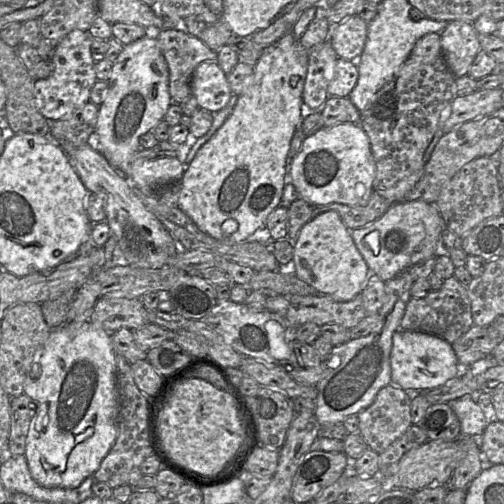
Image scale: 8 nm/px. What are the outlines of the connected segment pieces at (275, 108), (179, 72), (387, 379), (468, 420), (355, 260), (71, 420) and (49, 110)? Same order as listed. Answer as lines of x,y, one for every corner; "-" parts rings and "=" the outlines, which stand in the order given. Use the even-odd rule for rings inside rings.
291,32
265,47
254,65
253,74
246,79
232,113
185,168
179,181
178,207
201,231
218,240
242,242
264,226
268,215
280,205
284,185
289,181
287,156
291,139
296,129
300,129
302,120
302,92
307,67
308,50
-
228,219
235,220
238,226
223,238
222,225
=
163,28
150,33
155,35
168,65
172,103
180,104
192,95
190,81
194,69
201,62
215,61
217,51
210,49
199,38
184,30
=
408,270
387,281
385,286
385,302
378,312
380,321
376,326
376,332
364,337
350,339
341,345
334,346
330,351
329,358
324,362
324,377
316,385
318,394
315,399
314,415
321,426
343,423
348,416
358,415
373,403
380,389
391,383
390,355
392,337
400,329
406,305
412,298
410,290
414,282
415,280
=
471,395
451,400
448,405
459,419
463,436
479,438
482,435
488,420
=
326,211
311,218
301,228
294,246
293,262
298,278
318,293
337,301
350,301
360,294
372,275
357,249
351,231
336,211
=
91,321
64,323
51,330
43,347
35,353
34,361
40,363
40,376
32,379
28,375
24,383
24,394
36,405
24,454
28,469
41,486
74,489
95,474
118,435
119,395
112,333
=
82,30
71,31
54,47
53,71
47,78
35,80
33,90
35,106
48,121
69,118
90,100
91,89
97,82
91,53
91,37

